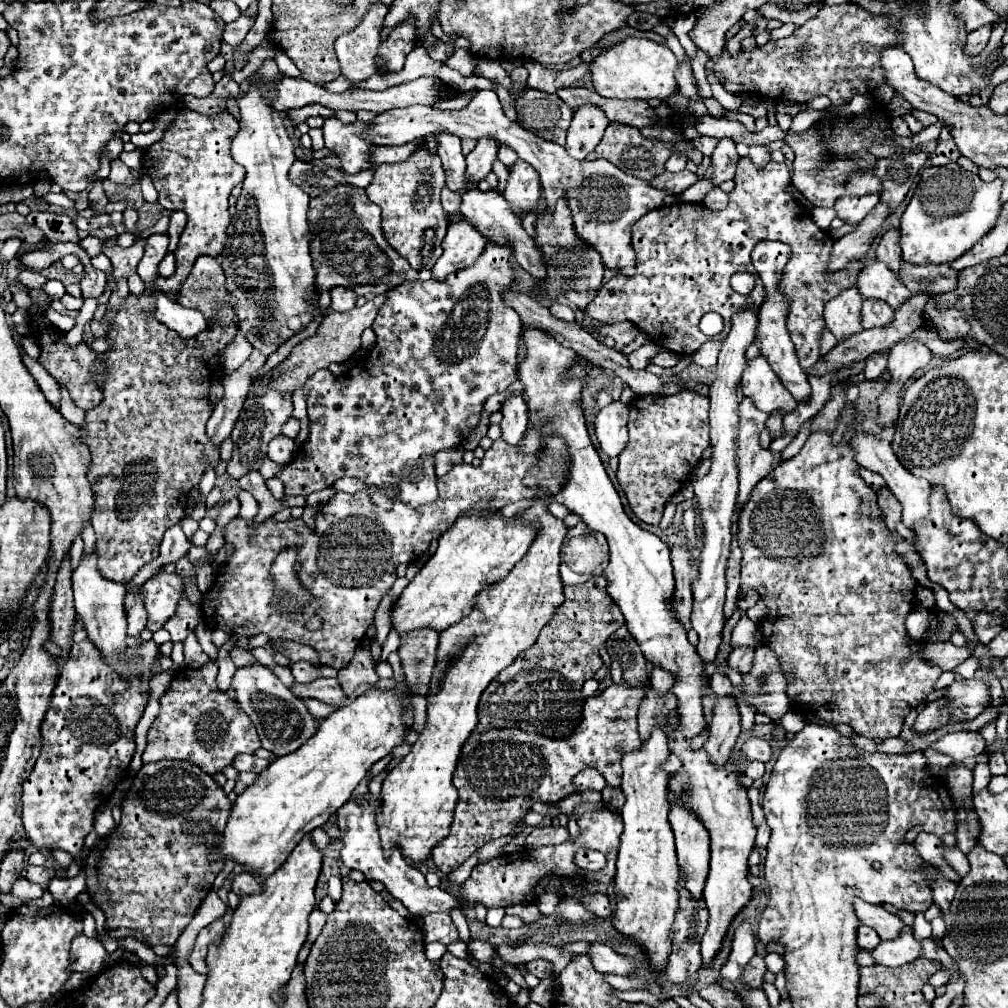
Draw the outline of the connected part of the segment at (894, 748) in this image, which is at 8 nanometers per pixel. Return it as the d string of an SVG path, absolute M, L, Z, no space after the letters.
M899 737L889 738L877 745L877 751L886 754L903 754L905 745L906 741Z

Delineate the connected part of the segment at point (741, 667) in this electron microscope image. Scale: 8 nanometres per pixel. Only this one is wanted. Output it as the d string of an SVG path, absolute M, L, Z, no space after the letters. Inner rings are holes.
M733 647L727 657L727 663L731 669L747 673L751 669L751 659L753 659L753 647Z

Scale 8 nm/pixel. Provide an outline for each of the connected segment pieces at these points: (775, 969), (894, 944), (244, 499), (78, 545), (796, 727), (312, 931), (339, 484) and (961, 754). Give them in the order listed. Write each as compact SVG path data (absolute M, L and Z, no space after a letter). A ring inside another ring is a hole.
M775 952L769 953L765 956L765 963L767 965L767 969L775 975L783 971L785 968L783 956Z
M903 927L899 939L881 941L879 947L875 947L875 951L865 951L865 953L869 953L881 965L899 967L919 957L919 941L911 935L911 927Z
M241 491L239 501L241 501L241 517L253 519L257 515L257 501L253 499L253 495L247 491Z
M79 536L72 543L72 546L70 549L72 570L75 570L79 565L79 561L80 561L81 555L83 553L83 547L84 547L84 542L83 542L82 538Z
M789 711L777 725L781 725L785 733L795 733L795 731L801 731L801 727L805 725L805 719L801 717L803 715L799 711Z
M315 909L315 913L311 913L311 917L309 917L309 933L307 933L309 943L315 943L315 939L319 937L319 933L321 933L321 929L325 925L325 919L327 917L323 913L319 913L319 909Z
M343 477L343 479L339 479L339 481L333 483L335 491L345 491L345 493L357 493L363 487L365 487L365 483L359 481L359 479L355 479L355 477Z
M955 731L955 733L947 733L943 737L939 737L931 749L945 753L957 761L967 759L967 757L975 757L979 753L985 751L985 739L975 731Z

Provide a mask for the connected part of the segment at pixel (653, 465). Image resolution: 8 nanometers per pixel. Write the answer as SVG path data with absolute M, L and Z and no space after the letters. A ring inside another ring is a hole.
M689 391L677 395L635 395L629 403L627 429L629 429L629 443L625 451L619 453L617 479L627 495L633 513L649 525L659 525L663 515L663 505L671 499L673 493L677 493L683 487L685 481L689 481L689 475L699 463L701 453L709 447L707 397Z

